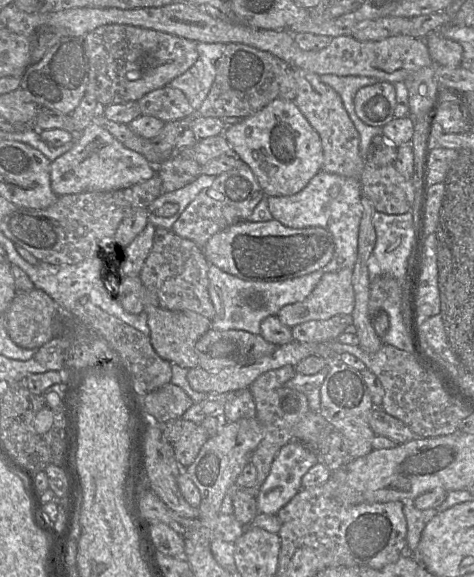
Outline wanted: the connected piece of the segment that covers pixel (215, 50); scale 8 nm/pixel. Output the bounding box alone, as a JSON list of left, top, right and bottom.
[167,42,227,110]

